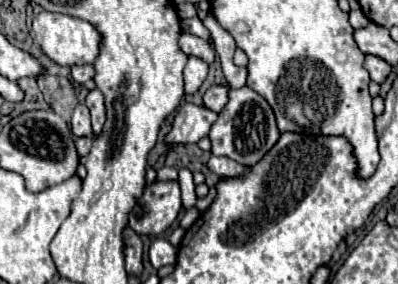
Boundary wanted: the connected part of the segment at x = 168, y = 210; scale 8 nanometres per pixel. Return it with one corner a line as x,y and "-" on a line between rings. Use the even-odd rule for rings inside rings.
154,182
148,184
130,212
128,226
136,234
158,236
166,232
178,218
182,208
178,182

